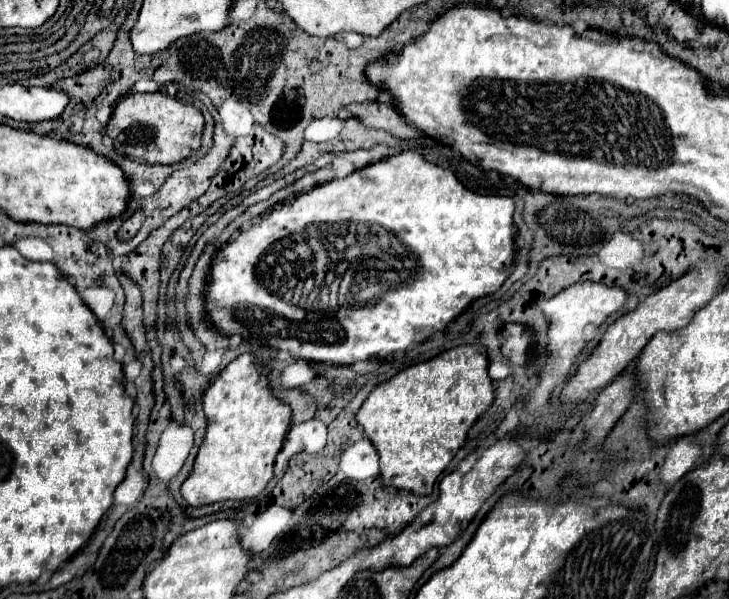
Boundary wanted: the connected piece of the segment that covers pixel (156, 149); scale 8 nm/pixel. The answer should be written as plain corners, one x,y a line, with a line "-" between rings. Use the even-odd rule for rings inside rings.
132,93
114,107
106,135
114,147
120,147
122,141
122,153
128,157
150,165
174,165
200,149
202,121
196,115
202,115
202,111
176,97
164,93

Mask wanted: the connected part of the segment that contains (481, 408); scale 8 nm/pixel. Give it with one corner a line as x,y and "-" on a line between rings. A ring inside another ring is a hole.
460,345
438,357
412,365
392,379
376,385
368,399
362,403
356,421
364,425
366,437
374,443
380,455
382,485
392,489
404,489
410,493
428,495
434,489
438,475
446,469
458,449
464,445
472,425
494,403
494,385
488,377
488,353
482,345

